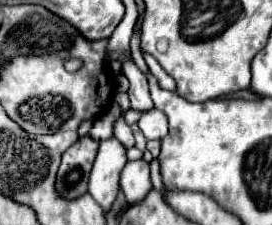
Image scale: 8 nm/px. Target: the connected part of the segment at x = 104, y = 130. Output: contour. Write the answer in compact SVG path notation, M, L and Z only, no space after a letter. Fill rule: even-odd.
M113 101L111 107L109 107L101 117L95 119L95 123L93 123L89 135L91 135L95 141L105 141L105 139L113 137L113 125L115 125L115 119L119 119L121 115L123 115L123 113L119 111L119 105Z

